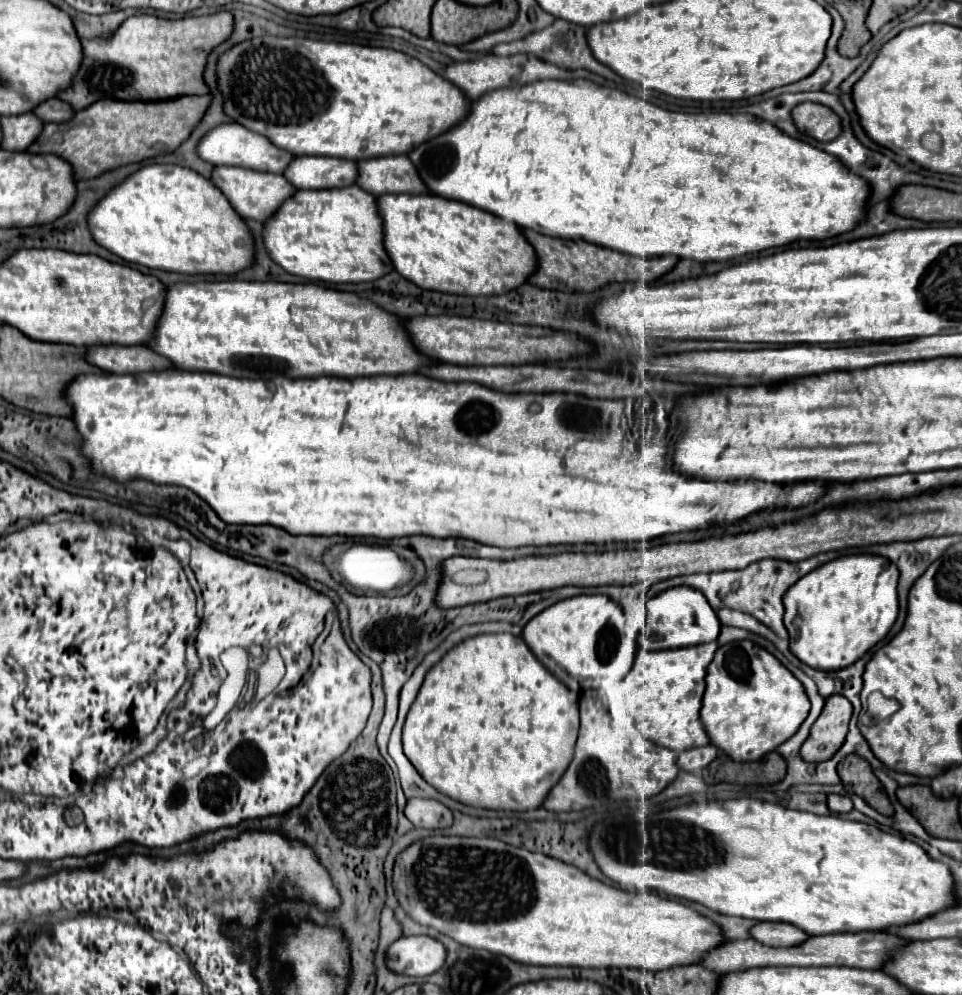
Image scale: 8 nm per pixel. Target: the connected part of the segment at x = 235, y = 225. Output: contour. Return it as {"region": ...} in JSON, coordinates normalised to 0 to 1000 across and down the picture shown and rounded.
{"region":[[[158,165],[123,185],[94,213],[98,241],[131,263],[187,275],[247,275],[262,267],[264,237],[218,181],[183,165]]]}

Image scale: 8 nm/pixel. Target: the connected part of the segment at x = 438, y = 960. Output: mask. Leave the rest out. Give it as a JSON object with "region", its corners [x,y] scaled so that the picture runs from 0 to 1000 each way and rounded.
{"region":[[[418,941],[403,955],[405,975],[422,981],[447,981],[464,967],[464,953],[449,941]]]}

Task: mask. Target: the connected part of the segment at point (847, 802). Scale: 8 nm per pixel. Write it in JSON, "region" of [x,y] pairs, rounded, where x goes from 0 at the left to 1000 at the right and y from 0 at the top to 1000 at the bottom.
{"region":[[[863,798],[861,800],[861,812],[869,818],[881,818],[888,810],[886,810],[886,804],[884,800],[869,800],[869,798]]]}

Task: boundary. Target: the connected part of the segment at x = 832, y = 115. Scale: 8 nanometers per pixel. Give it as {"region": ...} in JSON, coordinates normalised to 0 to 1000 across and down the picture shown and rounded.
{"region":[[[834,103],[823,111],[823,119],[834,133],[854,143],[867,141],[875,133],[873,117],[857,105]]]}

